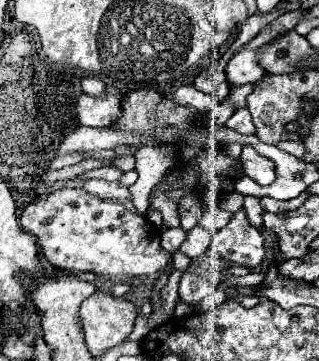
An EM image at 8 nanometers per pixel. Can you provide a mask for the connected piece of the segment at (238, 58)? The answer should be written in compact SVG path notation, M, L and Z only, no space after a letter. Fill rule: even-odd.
M247 47L247 49L241 49L239 53L235 53L235 57L225 67L227 79L233 81L235 85L257 83L259 79L263 79L265 69L261 65L257 65L257 51L261 51L261 49Z

